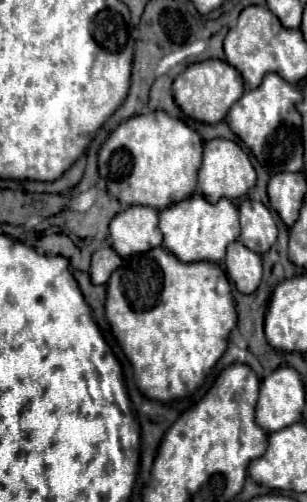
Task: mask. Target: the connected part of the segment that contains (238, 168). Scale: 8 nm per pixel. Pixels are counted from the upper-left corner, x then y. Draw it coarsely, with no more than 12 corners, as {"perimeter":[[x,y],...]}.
{"perimeter":[[226,138],[204,142],[198,186],[206,200],[256,184],[248,154]]}

